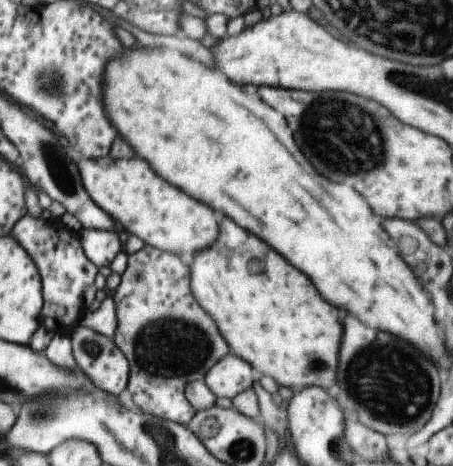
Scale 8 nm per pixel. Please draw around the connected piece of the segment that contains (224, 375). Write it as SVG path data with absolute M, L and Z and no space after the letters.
M231 353L216 364L205 380L218 397L233 400L254 387L254 368L247 359Z

